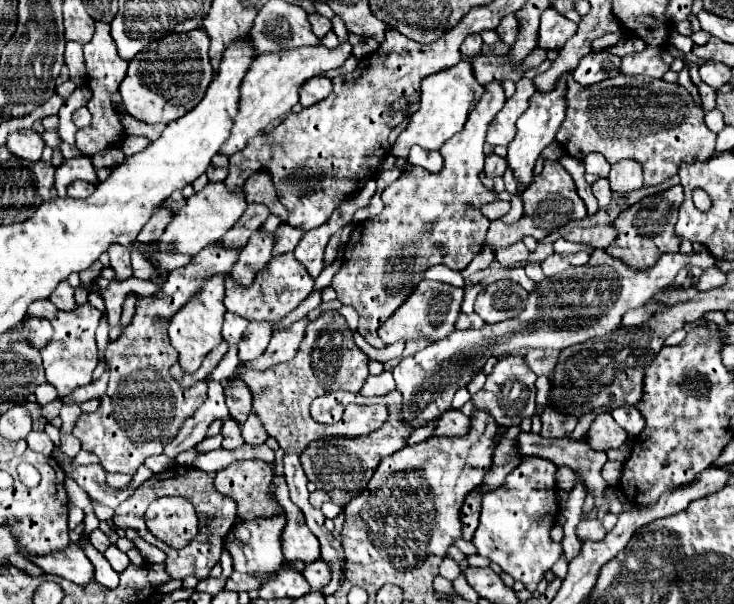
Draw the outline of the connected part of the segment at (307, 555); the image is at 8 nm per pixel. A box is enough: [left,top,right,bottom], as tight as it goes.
[272,448,321,564]

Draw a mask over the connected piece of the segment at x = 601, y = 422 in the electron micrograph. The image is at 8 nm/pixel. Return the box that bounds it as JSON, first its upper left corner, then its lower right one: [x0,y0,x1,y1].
[587,412,627,450]

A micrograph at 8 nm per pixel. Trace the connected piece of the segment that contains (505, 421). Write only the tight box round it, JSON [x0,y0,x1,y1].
[473,356,537,428]

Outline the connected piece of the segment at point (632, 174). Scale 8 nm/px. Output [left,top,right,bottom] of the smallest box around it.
[607,160,643,196]

